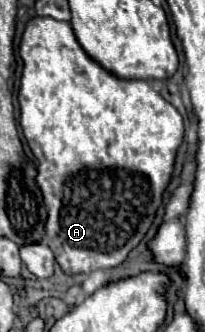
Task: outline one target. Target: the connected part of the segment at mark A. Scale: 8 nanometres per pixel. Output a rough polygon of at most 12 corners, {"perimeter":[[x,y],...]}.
{"perimeter":[[69,21],[23,31],[19,126],[65,273],[153,223],[183,117]]}

